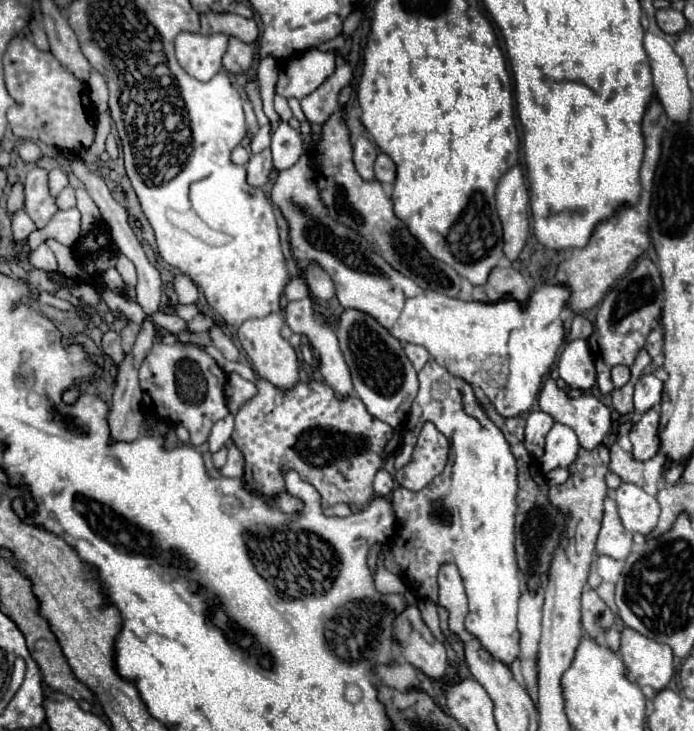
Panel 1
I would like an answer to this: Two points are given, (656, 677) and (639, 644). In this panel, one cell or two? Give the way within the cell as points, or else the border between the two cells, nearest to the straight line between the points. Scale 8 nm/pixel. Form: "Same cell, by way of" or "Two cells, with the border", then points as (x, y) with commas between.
Same cell, by way of (664, 667)

